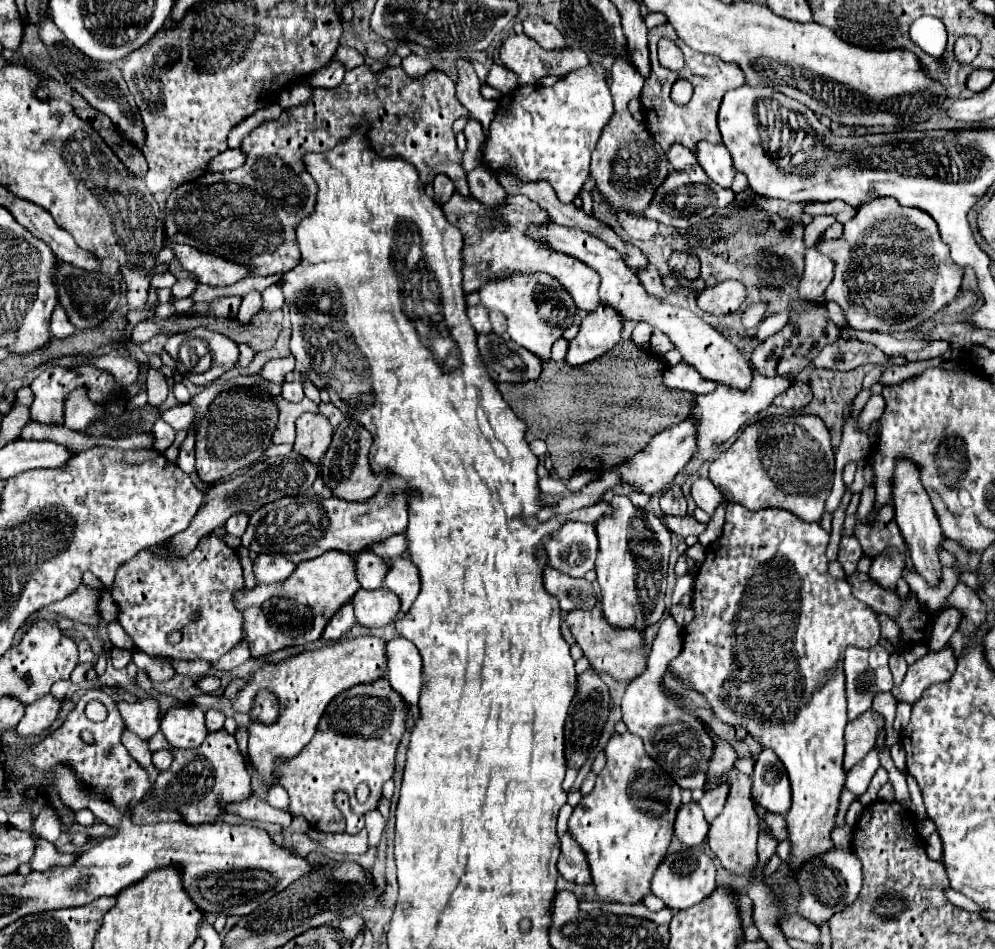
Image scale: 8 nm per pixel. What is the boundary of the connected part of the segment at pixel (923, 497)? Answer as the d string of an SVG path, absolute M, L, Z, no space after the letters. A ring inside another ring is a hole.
M898 458L896 468L894 468L894 476L892 476L892 498L894 498L894 510L896 510L896 522L900 526L900 532L906 540L906 544L910 546L910 560L914 562L916 570L930 582L936 584L940 578L940 570L942 564L938 562L938 548L942 542L942 530L936 518L936 512L932 508L930 496L926 494L922 482L920 482L920 468L906 458Z

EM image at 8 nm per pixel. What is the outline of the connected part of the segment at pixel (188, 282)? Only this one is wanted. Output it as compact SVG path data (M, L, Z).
M194 278L178 280L178 282L172 286L172 298L176 298L176 300L180 300L180 298L188 298L188 296L194 292L196 284L198 284L198 282L196 282Z

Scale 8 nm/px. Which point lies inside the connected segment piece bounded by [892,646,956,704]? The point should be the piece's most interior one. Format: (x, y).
(933, 668)

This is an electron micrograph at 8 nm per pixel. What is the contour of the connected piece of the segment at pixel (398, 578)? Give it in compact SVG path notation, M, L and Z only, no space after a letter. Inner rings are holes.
M408 556L394 560L394 564L386 576L386 588L392 590L402 600L400 612L408 614L410 606L414 604L414 600L420 592L420 576Z

